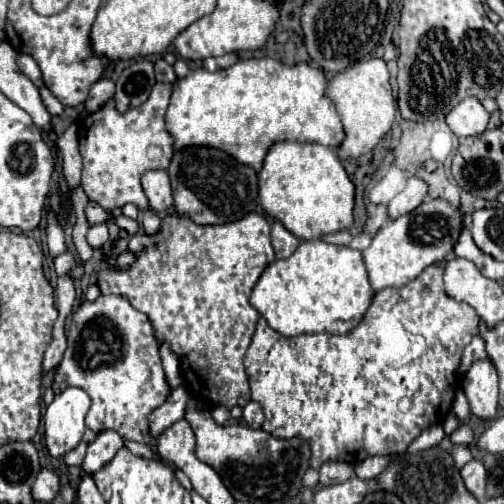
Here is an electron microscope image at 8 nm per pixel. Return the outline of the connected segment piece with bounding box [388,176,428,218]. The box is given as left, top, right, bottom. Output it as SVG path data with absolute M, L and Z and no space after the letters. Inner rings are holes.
M408 178L408 184L406 184L406 188L398 194L398 196L394 196L392 200L390 200L390 204L388 204L388 214L392 216L392 218L398 218L398 216L404 216L404 214L408 214L408 212L412 212L414 208L418 208L422 202L424 202L424 198L428 196L428 186L426 186L426 182L422 182L422 178Z

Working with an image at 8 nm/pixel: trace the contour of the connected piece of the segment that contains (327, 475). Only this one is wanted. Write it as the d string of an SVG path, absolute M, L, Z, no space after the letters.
M324 462L320 468L320 484L342 484L354 476L354 466L346 462Z

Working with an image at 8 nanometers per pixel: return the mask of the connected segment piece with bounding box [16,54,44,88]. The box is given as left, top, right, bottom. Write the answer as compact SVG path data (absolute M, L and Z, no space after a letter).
M18 54L16 62L18 62L20 72L24 72L24 74L34 82L34 86L38 86L38 88L44 86L44 82L42 82L42 72L40 72L40 68L38 68L38 64L36 64L36 60L34 60L32 56L28 56L28 54Z

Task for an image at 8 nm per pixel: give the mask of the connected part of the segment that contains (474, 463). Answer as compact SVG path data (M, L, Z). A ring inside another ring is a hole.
M473 459L461 468L460 474L462 474L462 478L464 478L466 488L468 488L480 502L484 502L486 496L486 468L484 464L477 459Z

